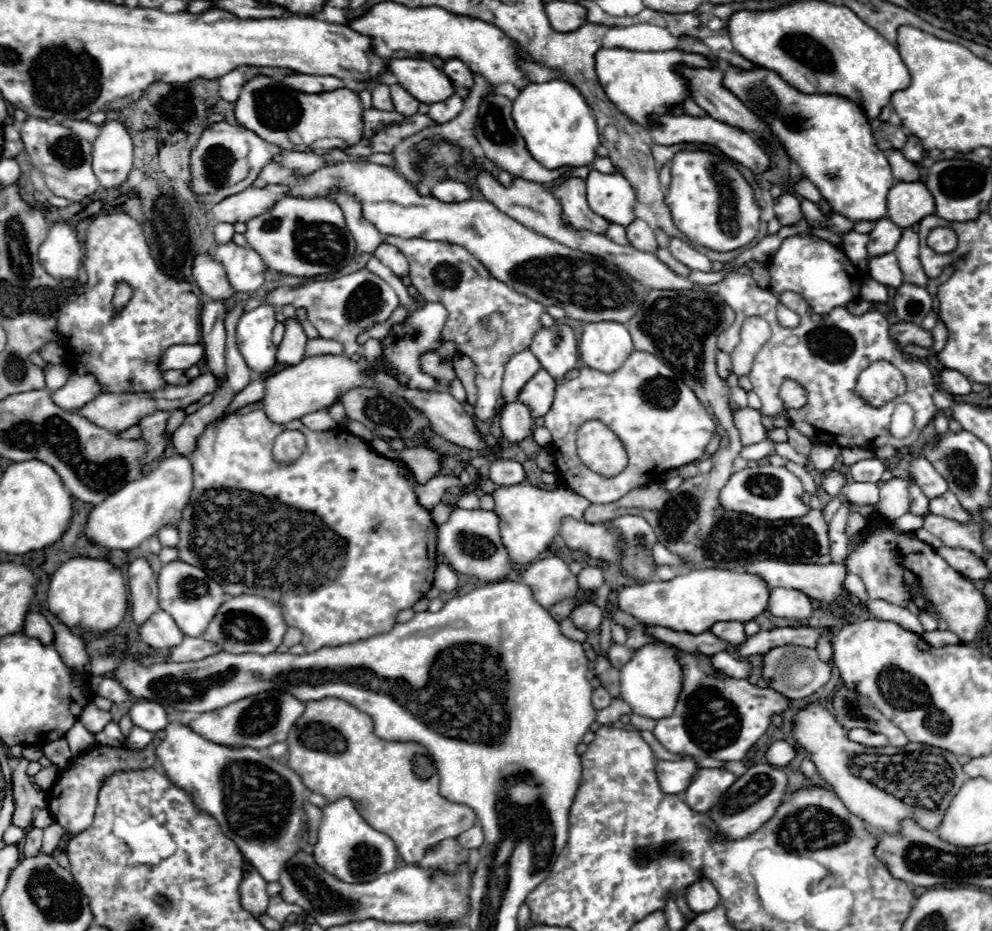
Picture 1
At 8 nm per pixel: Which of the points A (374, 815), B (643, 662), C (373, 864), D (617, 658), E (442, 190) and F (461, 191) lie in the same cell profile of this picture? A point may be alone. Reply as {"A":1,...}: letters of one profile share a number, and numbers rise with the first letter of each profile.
{"A":1,"B":2,"C":3,"D":4,"E":5,"F":5}

